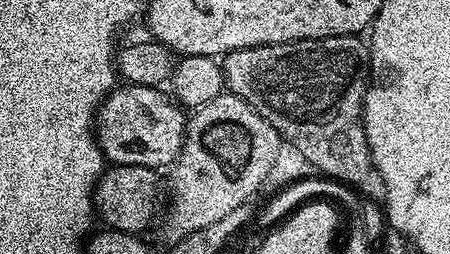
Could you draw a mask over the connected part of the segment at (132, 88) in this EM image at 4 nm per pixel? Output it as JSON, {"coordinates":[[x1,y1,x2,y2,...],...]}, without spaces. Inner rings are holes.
{"coordinates":[[131,83,111,89,95,114,95,140,103,152,104,161,112,165,145,166,156,170,174,164,183,145,183,135,187,132,188,117,184,109,163,90,159,86]]}

